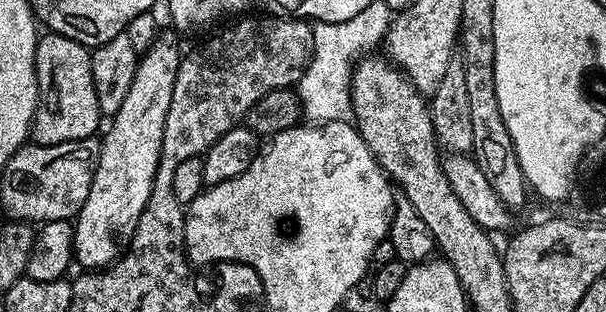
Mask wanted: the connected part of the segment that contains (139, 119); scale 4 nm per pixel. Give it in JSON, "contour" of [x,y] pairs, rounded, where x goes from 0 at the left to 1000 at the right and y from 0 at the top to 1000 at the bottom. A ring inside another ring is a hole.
{"contour":[[[259,106],[251,151],[229,176],[221,269],[215,269],[201,346],[183,369],[185,407],[165,458],[165,510],[149,590],[149,628],[142,628],[142,654],[135,654],[125,689],[119,740],[119,811],[140,869],[177,859],[210,801],[241,641],[248,641],[248,603],[254,603],[254,551],[261,551],[261,500],[267,487],[267,410],[274,410],[274,359],[281,359],[281,308],[287,308],[287,256],[300,183],[292,112],[284,109]]]}

